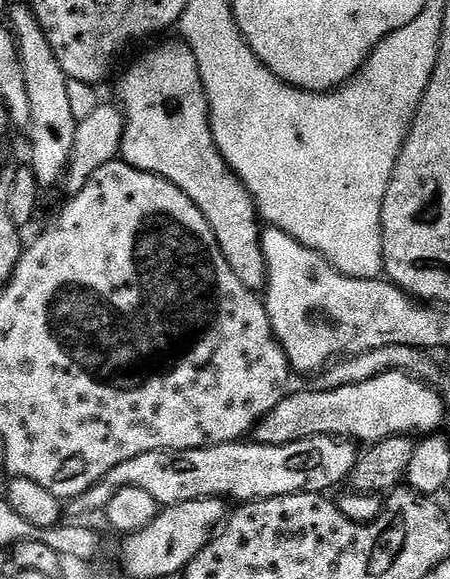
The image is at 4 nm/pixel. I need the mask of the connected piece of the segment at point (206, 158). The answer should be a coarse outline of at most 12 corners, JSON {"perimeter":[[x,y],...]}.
{"perimeter":[[151,50],[119,82],[122,161],[205,216],[245,288],[261,215],[221,156],[197,56]]}

